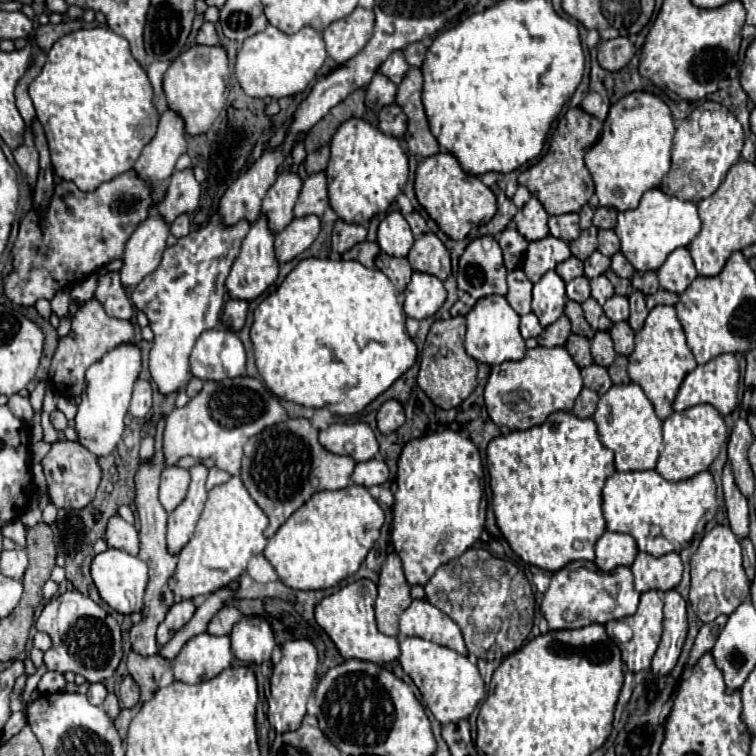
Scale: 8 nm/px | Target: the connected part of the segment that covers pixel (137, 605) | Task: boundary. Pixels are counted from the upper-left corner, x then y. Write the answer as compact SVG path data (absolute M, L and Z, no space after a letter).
M106 549L104 553L100 553L92 559L90 573L92 573L92 581L94 581L100 597L114 611L130 615L130 613L142 609L144 589L146 589L146 583L148 583L148 565L142 559L132 557L132 555L128 555L126 551L120 551L120 549Z

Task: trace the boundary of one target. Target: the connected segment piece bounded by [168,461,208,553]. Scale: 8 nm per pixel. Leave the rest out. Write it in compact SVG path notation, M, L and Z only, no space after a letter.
M198 461L188 471L190 471L188 493L184 501L172 511L172 515L168 515L168 549L172 553L178 553L190 541L208 493L206 491L208 467L202 461Z

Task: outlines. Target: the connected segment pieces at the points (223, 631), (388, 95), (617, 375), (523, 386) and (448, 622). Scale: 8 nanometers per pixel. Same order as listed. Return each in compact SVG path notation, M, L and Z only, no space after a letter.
M226 605L212 617L212 621L208 623L206 633L210 633L210 635L228 635L232 631L232 625L238 619L242 619L242 613L236 607Z
M376 73L370 85L366 87L366 107L378 113L386 105L392 105L394 97L396 97L396 85L382 73Z
M618 355L614 359L614 363L608 367L608 373L610 373L610 379L614 385L626 385L630 381L626 375L626 367L628 367L628 359L624 355Z
M536 347L528 349L520 361L506 361L492 367L484 389L484 401L490 419L498 427L526 431L542 425L554 411L572 411L580 391L580 369L564 347Z
M426 599L412 601L412 605L400 615L400 635L422 637L438 645L446 645L456 653L466 655L464 639L458 625Z

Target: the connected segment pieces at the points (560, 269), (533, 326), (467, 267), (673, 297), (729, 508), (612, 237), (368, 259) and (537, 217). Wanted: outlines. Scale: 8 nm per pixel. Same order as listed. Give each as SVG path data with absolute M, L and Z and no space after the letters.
M570 257L570 259L566 259L566 261L562 261L562 263L556 265L556 273L558 273L566 283L568 283L568 281L572 281L572 279L584 275L582 261L576 259L576 257Z
M528 313L528 315L520 317L520 333L522 333L524 339L538 337L542 333L542 325L538 323L538 319L536 319L534 313Z
M484 235L468 243L460 257L458 289L474 299L486 295L506 295L506 267L494 237Z
M658 289L656 293L646 298L648 310L651 310L656 305L676 305L676 303L678 303L678 295L670 293L670 291L664 291L664 289Z
M726 463L724 467L722 487L724 487L726 515L730 521L730 529L738 537L738 541L742 541L742 537L750 537L750 511L748 511L748 499L738 491L730 463Z
M600 229L598 231L598 251L606 257L612 257L620 251L620 239L612 229Z
M362 241L358 245L354 245L352 249L348 249L342 259L354 259L358 263L362 263L364 267L374 267L374 257L378 255L378 245L370 243L370 241Z
M532 197L516 215L514 215L514 223L518 233L522 233L526 237L526 241L538 241L544 239L548 235L548 213L544 211L542 203Z

